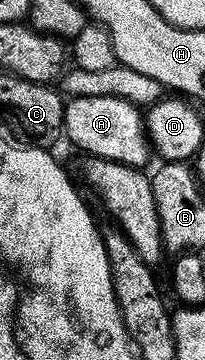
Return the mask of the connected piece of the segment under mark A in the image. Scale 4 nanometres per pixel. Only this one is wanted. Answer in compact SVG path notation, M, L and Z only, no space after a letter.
M78 96L77 98L68 98L64 104L63 137L65 139L69 138L78 149L85 150L85 155L94 158L105 158L123 166L147 167L150 143L146 129L146 118L142 113L141 107L134 105L133 102L127 102L114 96Z

